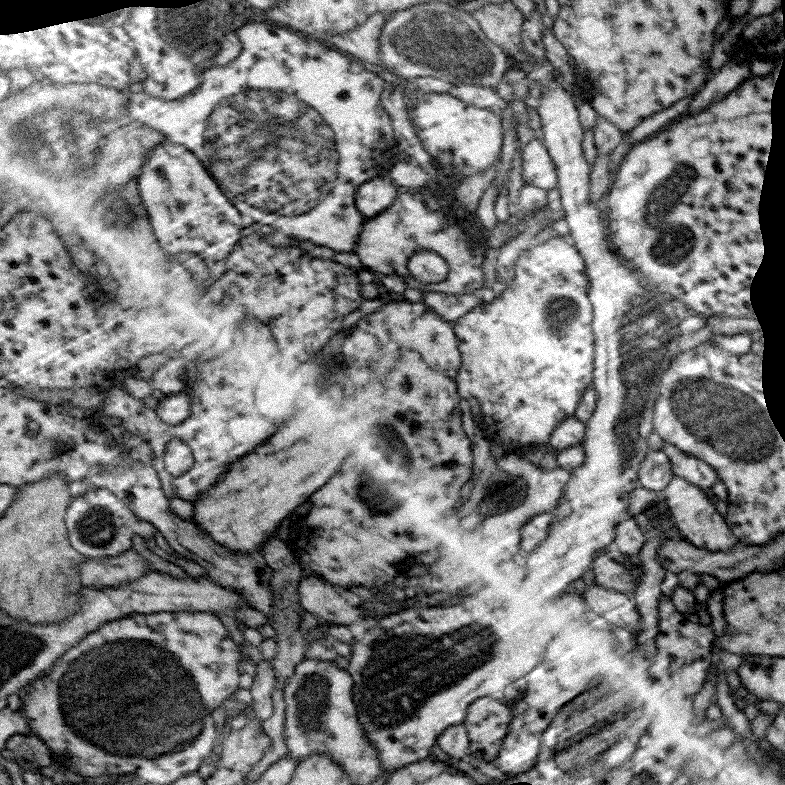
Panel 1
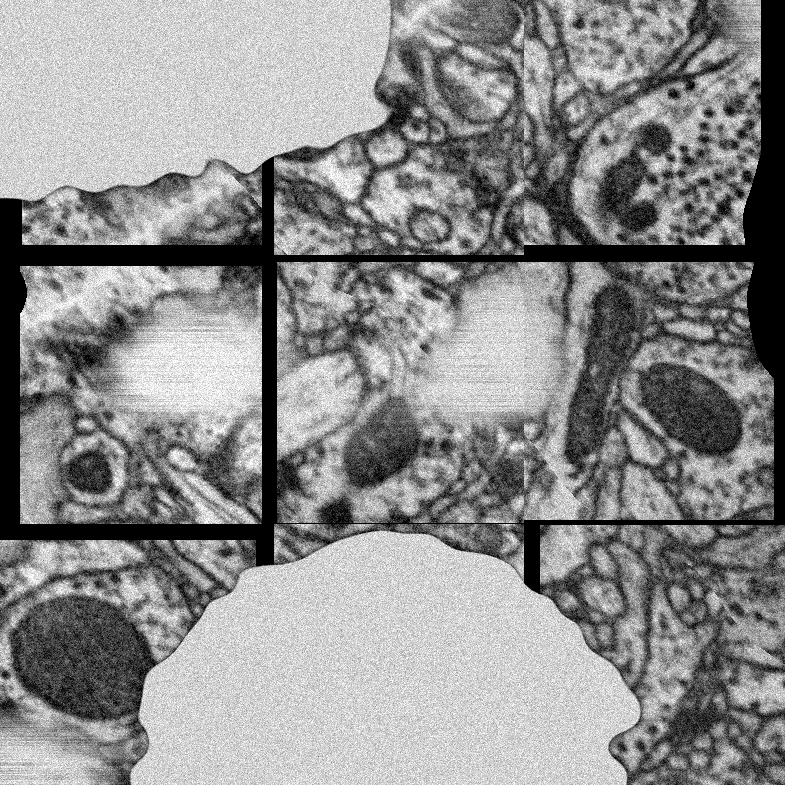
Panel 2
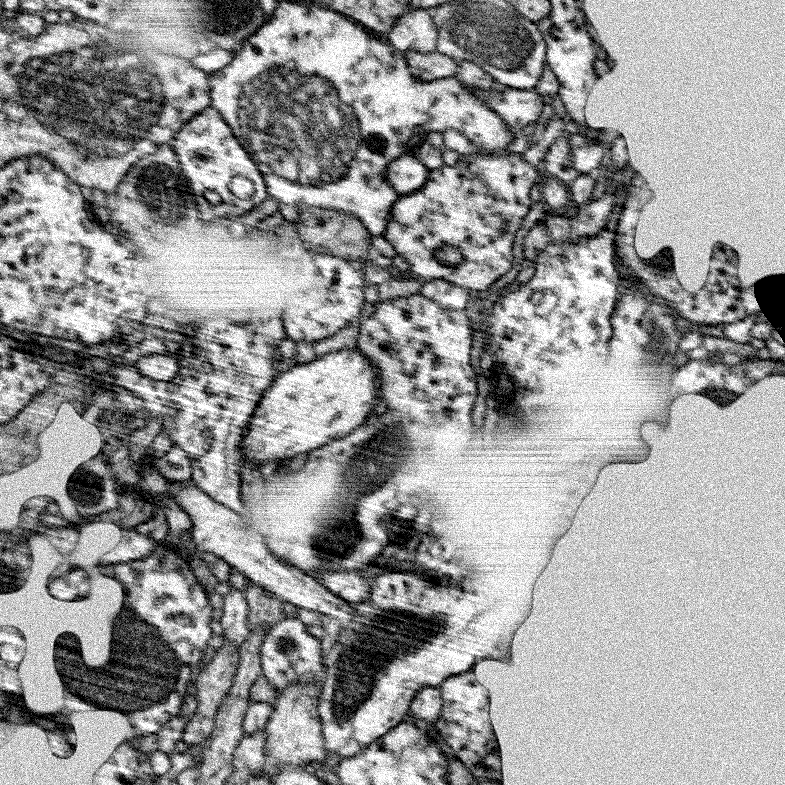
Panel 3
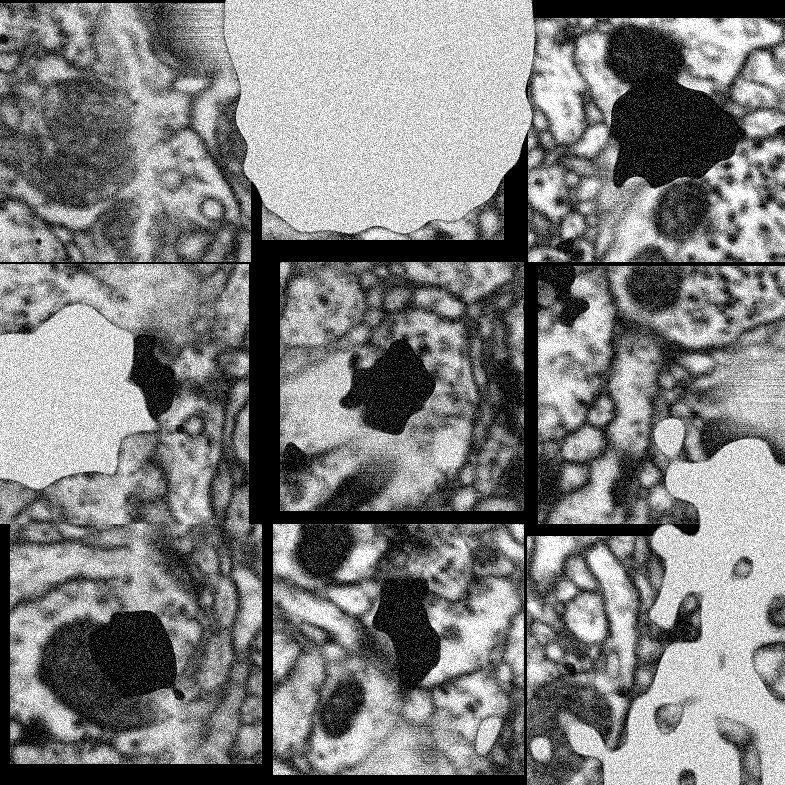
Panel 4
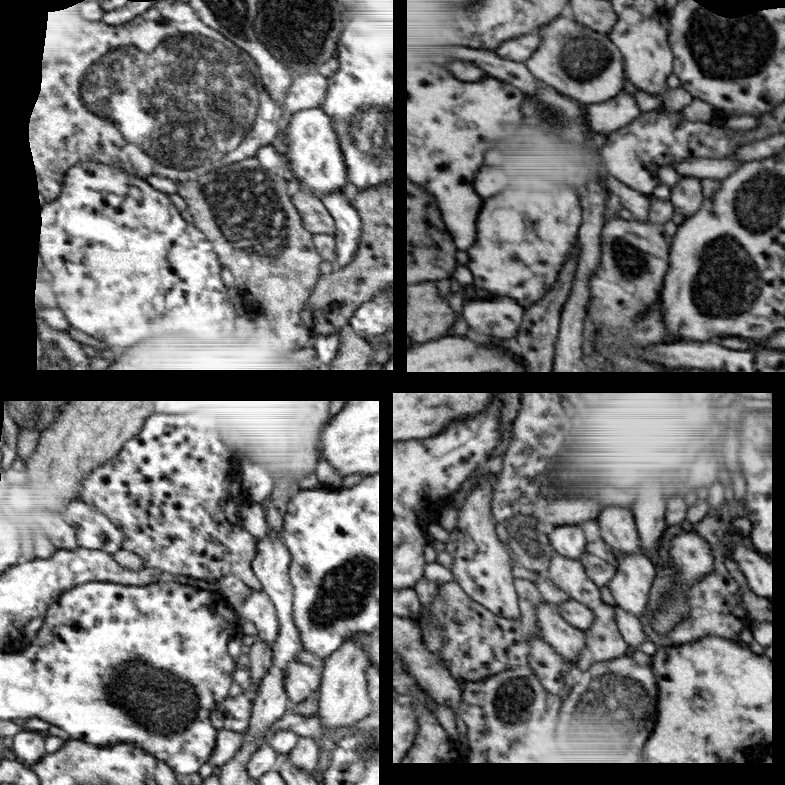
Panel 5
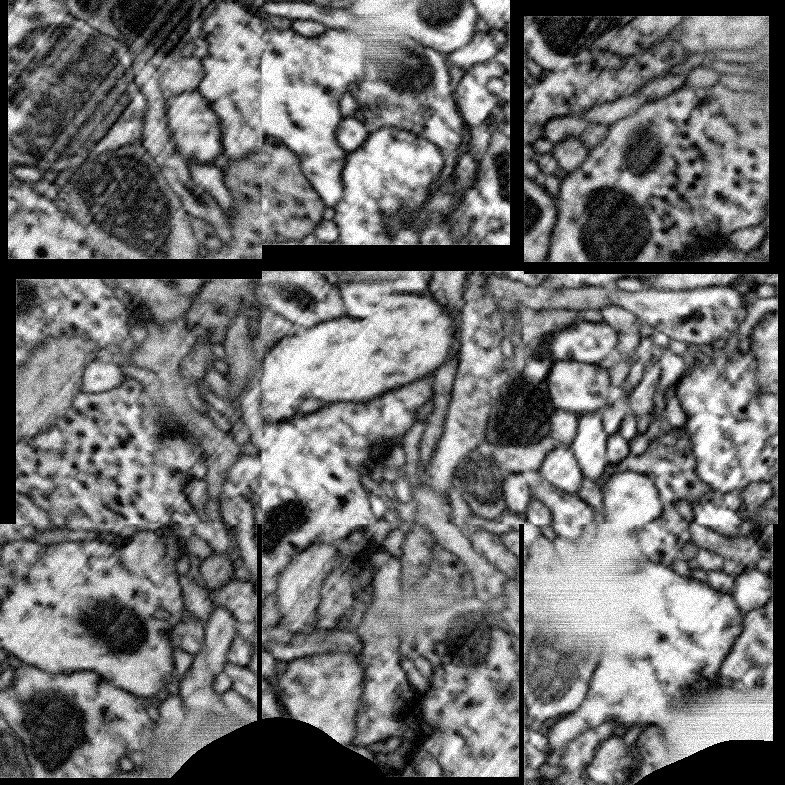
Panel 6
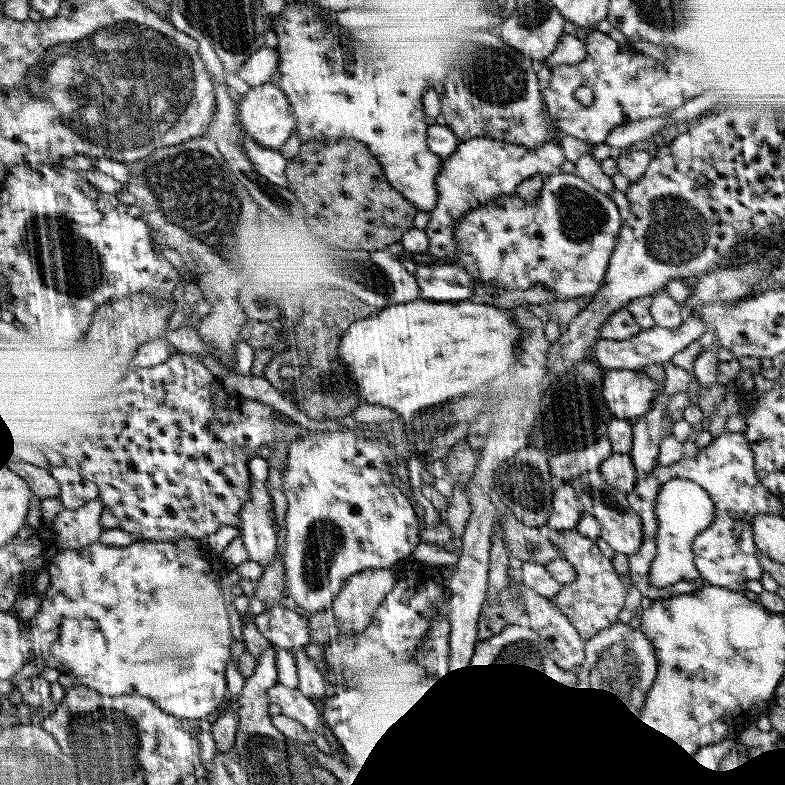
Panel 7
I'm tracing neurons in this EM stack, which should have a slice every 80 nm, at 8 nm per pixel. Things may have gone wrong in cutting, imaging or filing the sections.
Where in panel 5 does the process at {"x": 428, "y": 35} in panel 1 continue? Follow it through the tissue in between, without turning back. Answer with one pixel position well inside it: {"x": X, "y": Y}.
{"x": 585, "y": 66}

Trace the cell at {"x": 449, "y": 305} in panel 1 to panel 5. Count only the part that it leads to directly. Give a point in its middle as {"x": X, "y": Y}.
{"x": 502, "y": 318}

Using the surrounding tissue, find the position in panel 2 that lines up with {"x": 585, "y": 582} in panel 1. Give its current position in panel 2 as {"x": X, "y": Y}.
{"x": 583, "y": 576}

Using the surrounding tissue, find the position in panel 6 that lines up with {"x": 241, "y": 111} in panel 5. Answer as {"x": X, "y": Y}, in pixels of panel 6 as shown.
{"x": 109, "y": 98}

